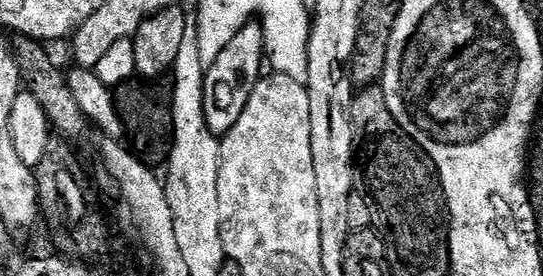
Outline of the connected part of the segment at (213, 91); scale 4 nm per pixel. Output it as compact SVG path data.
M253 21L238 32L234 41L218 53L213 63L207 64L204 73L204 120L211 135L223 137L238 125L238 117L242 117L250 101L250 93L254 93L262 78L260 66L265 66L265 63L264 29L259 22Z

